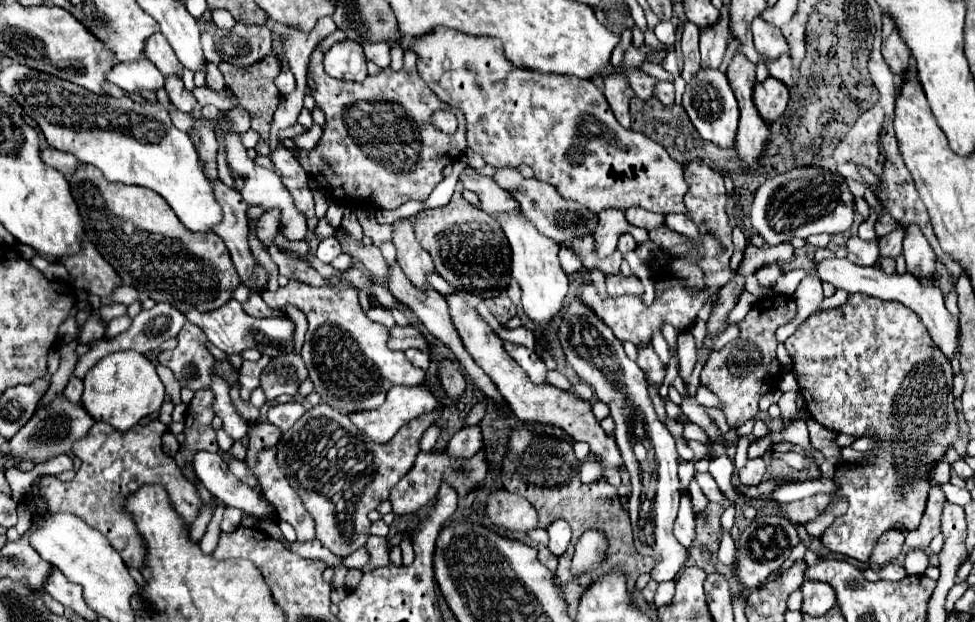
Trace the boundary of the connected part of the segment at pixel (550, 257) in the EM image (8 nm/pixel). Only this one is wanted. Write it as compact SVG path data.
M525 215L519 217L497 217L499 225L505 231L505 237L511 247L511 275L521 289L521 305L529 321L547 331L549 323L563 309L563 301L569 295L569 279L559 263L559 243L543 237Z

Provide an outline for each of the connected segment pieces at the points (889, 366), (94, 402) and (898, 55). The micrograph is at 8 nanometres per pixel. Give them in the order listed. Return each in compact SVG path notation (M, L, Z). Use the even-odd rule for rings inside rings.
M851 293L845 305L813 313L785 341L785 347L795 363L793 373L811 417L831 431L853 437L871 437L879 445L867 451L871 463L843 463L835 467L833 481L837 489L833 493L817 493L799 501L781 503L773 499L773 491L781 485L781 481L791 483L793 479L769 479L751 487L749 497L775 503L789 521L799 525L819 517L829 507L833 497L845 497L849 503L847 513L835 517L835 521L821 535L821 543L833 553L867 563L885 531L897 529L897 525L903 525L905 531L913 531L919 525L931 489L931 471L937 461L945 457L947 449L959 439L951 363L931 341L927 329L923 329L923 323L915 317L915 313L911 313L911 309L899 301L883 301L867 297L865 293Z
M117 351L99 359L85 375L85 391L81 397L83 407L95 421L103 421L127 433L143 417L157 413L165 401L165 387L155 371L155 365L139 353Z
M883 15L883 57L889 63L889 69L899 77L909 69L907 43L889 15Z

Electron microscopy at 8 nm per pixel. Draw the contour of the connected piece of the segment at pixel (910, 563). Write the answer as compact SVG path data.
M921 549L909 551L907 557L905 557L905 571L907 571L907 575L923 575L927 565L929 565L929 557Z

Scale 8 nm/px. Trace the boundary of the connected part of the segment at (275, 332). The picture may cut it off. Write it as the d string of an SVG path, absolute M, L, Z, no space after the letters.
M231 299L227 305L209 311L209 313L199 313L195 309L187 311L187 321L199 325L207 339L219 347L221 351L225 351L227 355L239 355L247 349L257 349L259 353L277 357L281 353L291 353L293 351L293 321L287 319L279 319L279 317L267 317L267 319L255 319L251 315L247 315L241 307L241 303L237 303L235 299Z

